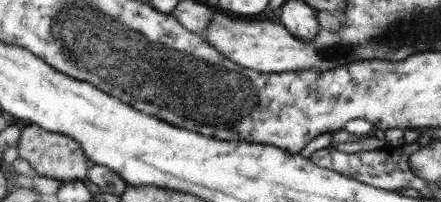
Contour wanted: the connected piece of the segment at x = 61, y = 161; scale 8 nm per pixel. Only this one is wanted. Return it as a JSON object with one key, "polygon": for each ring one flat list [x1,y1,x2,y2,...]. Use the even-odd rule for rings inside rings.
{"polygon":[[29,125,19,133,19,143,17,143,17,153,21,159,29,161,31,169,37,173,37,177,47,177,47,179,55,179,59,183,69,183,69,181,87,181,89,173,87,173,87,155,83,155,85,151,81,151,81,145,67,137,67,135,57,135,57,133,49,133,41,127]]}

